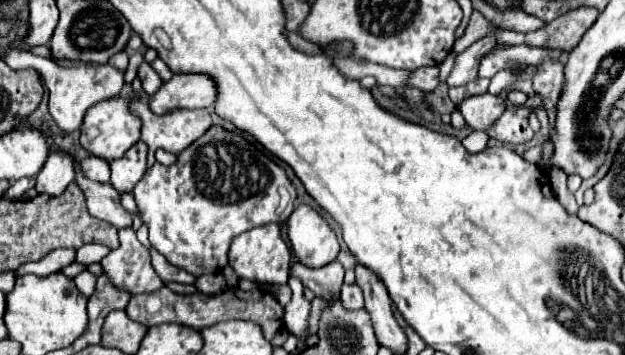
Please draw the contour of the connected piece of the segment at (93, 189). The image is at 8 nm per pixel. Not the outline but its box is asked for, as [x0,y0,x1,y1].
[74,160,132,228]

